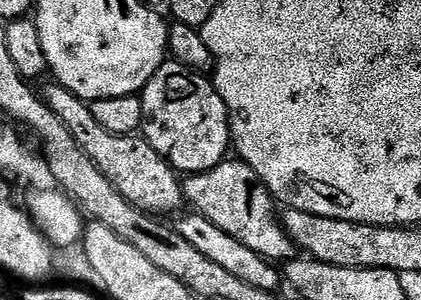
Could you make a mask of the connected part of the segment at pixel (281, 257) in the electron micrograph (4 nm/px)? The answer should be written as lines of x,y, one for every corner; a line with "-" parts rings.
229,157
214,169
187,176
183,180
183,184
184,198
190,207
192,205
191,210
195,214
206,217
206,221
218,225
218,229
222,229
222,233
230,233
230,237
242,241
242,245
246,245
246,249
254,249
254,253
258,253
263,259
269,261
291,261
297,258
296,242
286,233
278,211
276,215
277,200
272,198
271,193
268,192
268,186
260,180
258,173
254,173
254,169
250,165
246,165
239,158

